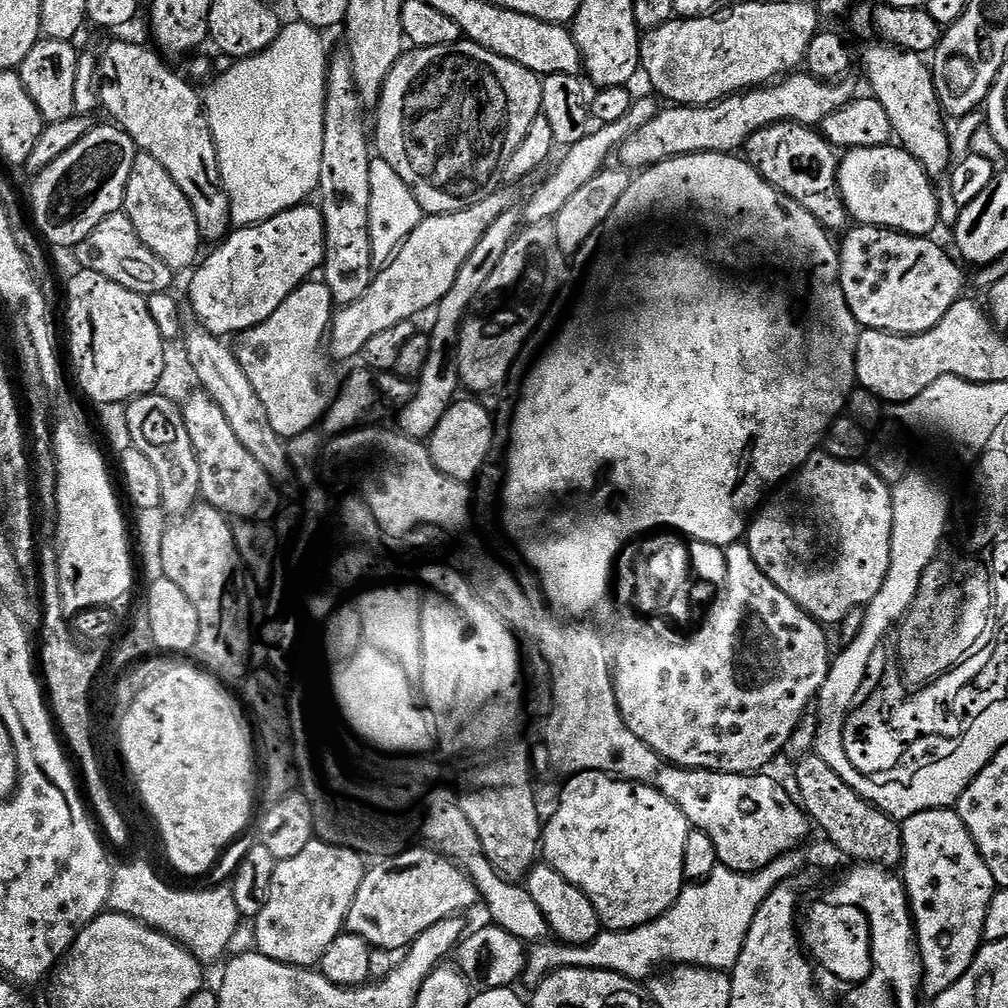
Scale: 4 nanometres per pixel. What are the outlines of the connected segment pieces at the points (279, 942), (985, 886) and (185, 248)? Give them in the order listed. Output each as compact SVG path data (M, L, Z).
M314 838L308 843L306 850L294 854L294 858L279 861L270 878L266 902L260 913L254 917L255 951L279 964L305 970L315 969L322 954L330 950L330 942L341 936L349 923L348 911L354 902L354 894L358 894L358 886L362 886L366 871L364 860L365 857L355 848L343 848L341 844L329 844Z
M939 808L911 816L903 821L902 835L902 879L924 968L922 988L935 998L960 981L980 953L990 902L998 885L959 811Z
M148 152L136 153L126 182L122 211L130 218L138 238L142 238L144 245L155 256L162 258L168 268L191 269L197 263L201 255L202 237L197 219L194 218L194 210L186 194L178 190L178 182L174 182L174 178L166 174L162 162L155 160Z

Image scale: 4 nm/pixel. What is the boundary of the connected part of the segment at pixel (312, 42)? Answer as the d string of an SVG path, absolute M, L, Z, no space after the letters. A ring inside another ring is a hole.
M299 18L293 21L293 24L285 23L265 48L229 63L232 65L202 92L202 107L218 154L220 183L230 202L231 223L236 226L257 224L282 210L303 204L320 187L324 87L328 84L330 52L324 49L321 29Z

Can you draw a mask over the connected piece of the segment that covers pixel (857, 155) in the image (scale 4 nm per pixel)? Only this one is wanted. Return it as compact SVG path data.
M883 144L869 148L849 148L840 160L840 194L853 221L872 224L875 228L895 228L912 236L933 235L940 220L940 200L936 197L933 177L903 146Z

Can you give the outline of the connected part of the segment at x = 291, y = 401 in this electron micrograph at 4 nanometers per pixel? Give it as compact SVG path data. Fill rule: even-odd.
M322 282L312 283L301 284L270 318L235 337L234 355L240 369L250 378L254 394L262 398L270 426L282 438L291 437L294 430L307 433L313 429L330 404L328 360L320 350L320 340L332 321L334 301Z

